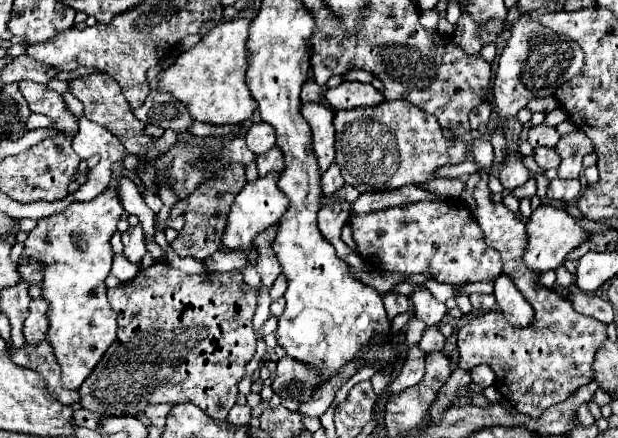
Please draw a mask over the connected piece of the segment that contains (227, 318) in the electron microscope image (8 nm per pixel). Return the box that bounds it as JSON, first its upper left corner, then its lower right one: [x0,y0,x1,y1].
[80,262,258,420]

